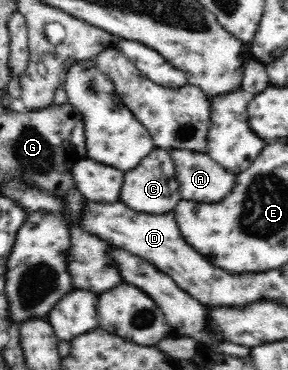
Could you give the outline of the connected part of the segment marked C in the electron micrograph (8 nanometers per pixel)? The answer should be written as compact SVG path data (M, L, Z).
M156 147L136 168L126 171L124 176L120 190L120 201L136 212L169 213L183 199L179 191L177 168L167 150Z

